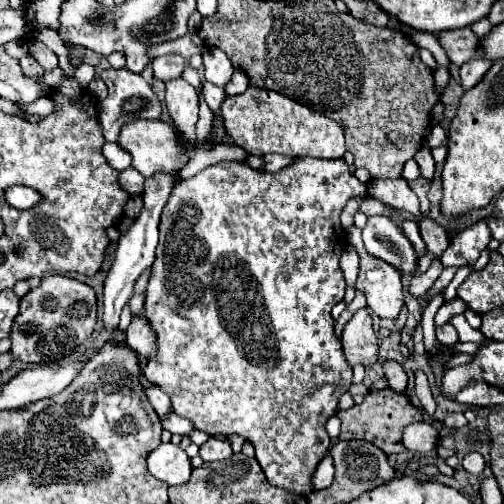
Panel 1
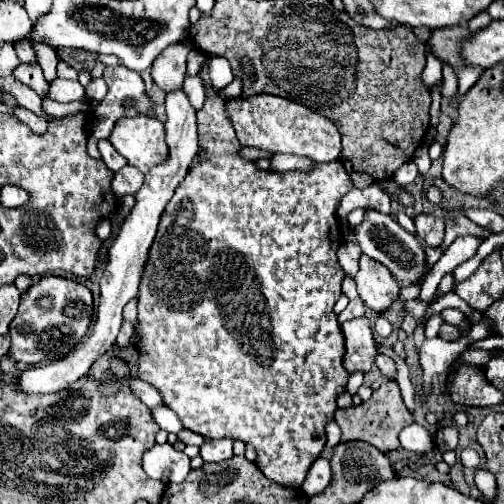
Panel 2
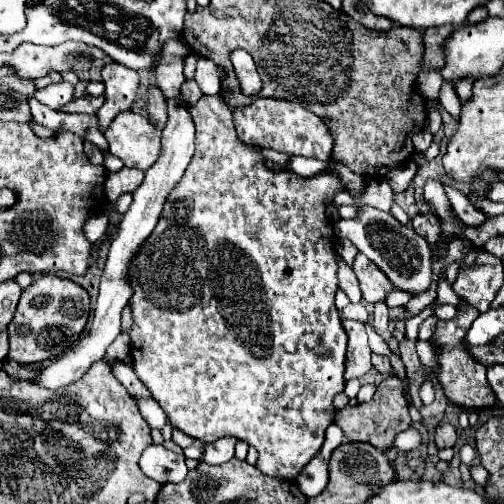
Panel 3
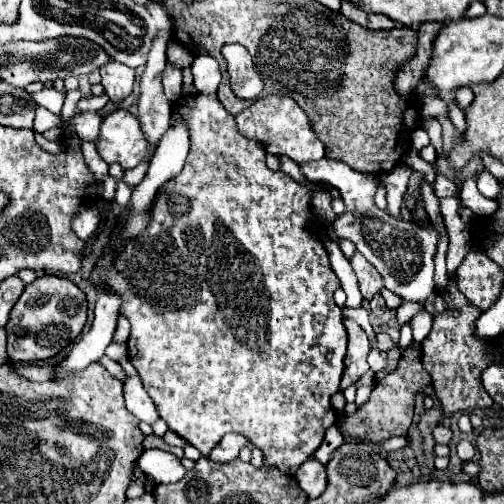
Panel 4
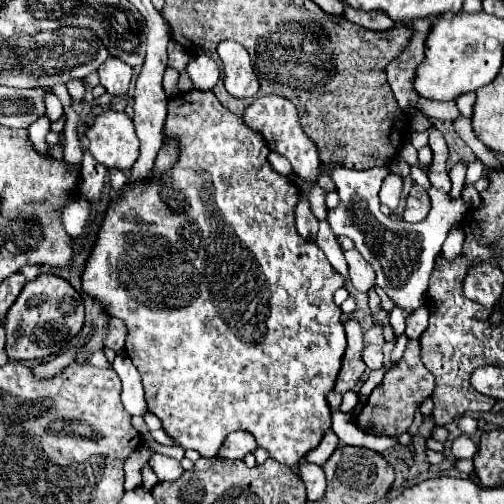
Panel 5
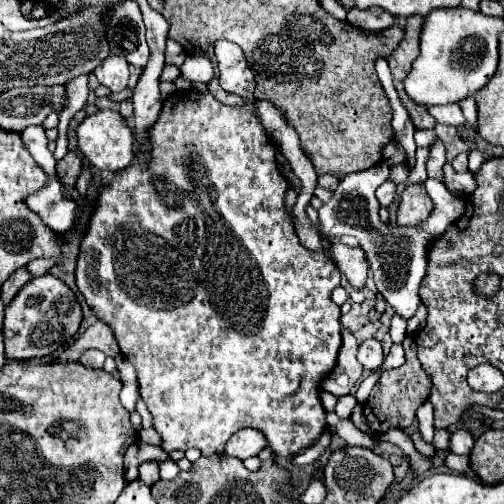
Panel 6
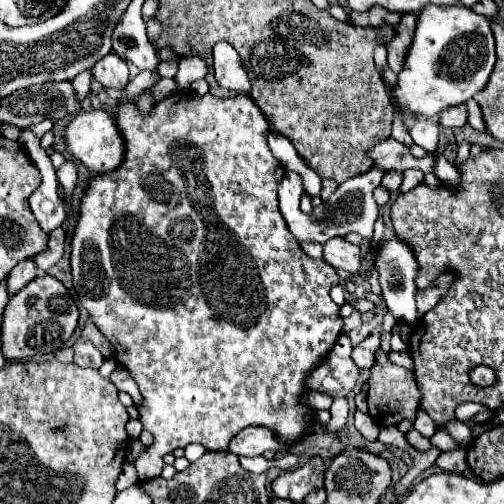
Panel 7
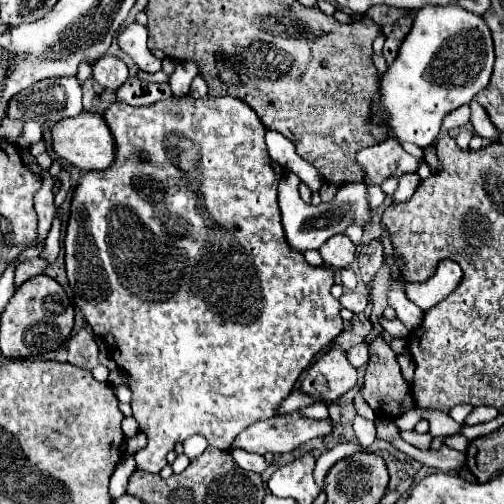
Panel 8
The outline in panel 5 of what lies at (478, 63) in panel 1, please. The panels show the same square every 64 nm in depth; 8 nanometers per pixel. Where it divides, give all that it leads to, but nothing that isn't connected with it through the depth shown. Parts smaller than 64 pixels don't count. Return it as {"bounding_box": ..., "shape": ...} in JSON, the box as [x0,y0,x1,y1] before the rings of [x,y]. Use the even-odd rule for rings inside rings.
{"bounding_box":[456,92,476,118],"shape":[[[464,92],[464,94],[460,94],[460,96],[456,98],[456,106],[458,106],[458,110],[460,110],[466,118],[470,118],[470,116],[472,116],[474,100],[476,100],[474,92]]]}

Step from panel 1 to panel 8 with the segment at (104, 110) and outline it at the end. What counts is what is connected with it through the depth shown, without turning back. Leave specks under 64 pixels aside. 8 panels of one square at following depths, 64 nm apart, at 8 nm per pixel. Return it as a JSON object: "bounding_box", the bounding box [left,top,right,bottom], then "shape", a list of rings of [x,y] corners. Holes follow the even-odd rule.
{"bounding_box":[92,54,128,90],"shape":[[[106,54],[92,64],[92,76],[100,86],[118,90],[128,80],[128,68],[120,58]]]}

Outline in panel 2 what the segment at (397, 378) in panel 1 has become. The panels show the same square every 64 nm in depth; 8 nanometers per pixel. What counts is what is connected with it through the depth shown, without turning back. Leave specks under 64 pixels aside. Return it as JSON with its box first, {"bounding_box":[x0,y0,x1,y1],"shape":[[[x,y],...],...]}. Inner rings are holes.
{"bounding_box":[376,354,396,380],"shape":[[[378,354],[378,356],[376,356],[376,366],[380,368],[380,372],[382,372],[388,380],[396,380],[396,364],[394,364],[394,360],[392,360],[390,356]]]}

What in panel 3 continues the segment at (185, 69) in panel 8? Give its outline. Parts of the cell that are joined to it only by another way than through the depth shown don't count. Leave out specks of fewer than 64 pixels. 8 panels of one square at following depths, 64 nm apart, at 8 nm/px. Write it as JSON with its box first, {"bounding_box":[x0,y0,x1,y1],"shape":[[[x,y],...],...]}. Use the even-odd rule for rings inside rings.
{"bounding_box":[196,58,220,94],"shape":[[[200,58],[196,66],[196,82],[204,94],[220,94],[220,78],[216,72],[216,64],[210,58]]]}

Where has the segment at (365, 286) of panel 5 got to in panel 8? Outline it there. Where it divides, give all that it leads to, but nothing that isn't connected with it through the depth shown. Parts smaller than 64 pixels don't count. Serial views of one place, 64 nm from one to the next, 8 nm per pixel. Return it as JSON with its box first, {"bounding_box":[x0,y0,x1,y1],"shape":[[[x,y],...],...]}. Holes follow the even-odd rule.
{"bounding_box":[320,234,356,268],"shape":[[[340,234],[340,236],[332,236],[332,238],[320,248],[320,254],[322,254],[326,266],[346,268],[346,266],[350,266],[350,264],[354,262],[356,246],[348,240],[346,234]]]}

